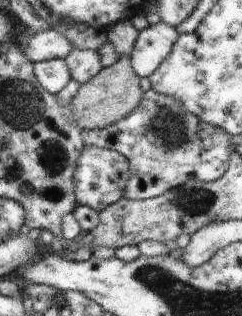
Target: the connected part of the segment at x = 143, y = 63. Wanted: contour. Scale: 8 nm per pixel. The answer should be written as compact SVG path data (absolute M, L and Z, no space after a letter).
M160 21L138 31L133 52L130 54L135 74L147 78L171 52L179 38L175 27Z

